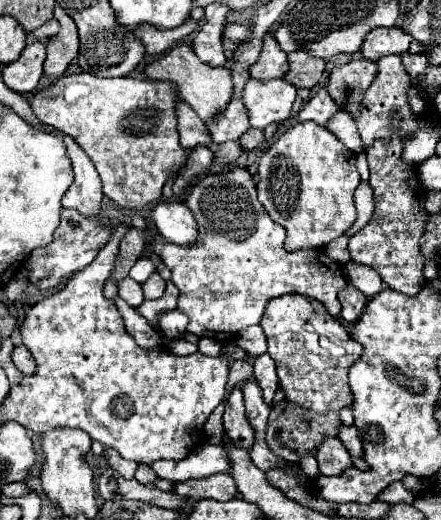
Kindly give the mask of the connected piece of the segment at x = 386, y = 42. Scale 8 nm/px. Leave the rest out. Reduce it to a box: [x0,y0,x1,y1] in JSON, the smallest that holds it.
[361,27,425,61]

